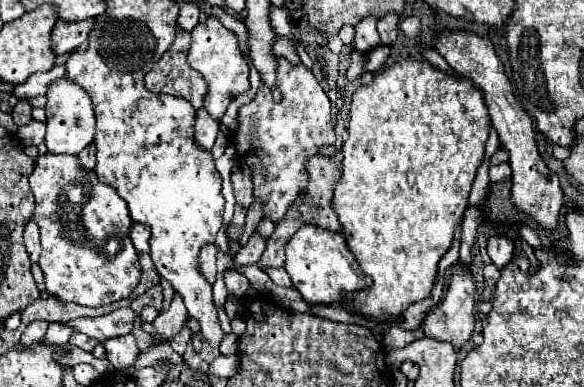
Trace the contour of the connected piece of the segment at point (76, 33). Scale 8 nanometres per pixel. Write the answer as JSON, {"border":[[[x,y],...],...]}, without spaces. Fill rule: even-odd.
{"border":[[[83,19],[79,23],[55,23],[51,33],[51,49],[55,55],[71,53],[75,47],[79,47],[83,41],[87,41],[87,35],[93,27],[93,19]]]}

